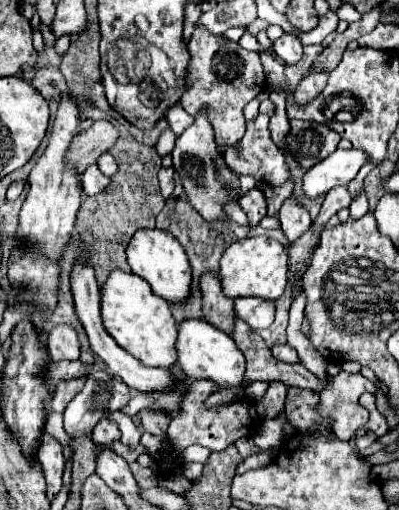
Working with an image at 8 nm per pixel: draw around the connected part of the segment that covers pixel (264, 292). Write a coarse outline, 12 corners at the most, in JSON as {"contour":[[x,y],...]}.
{"contour":[[252,236],[220,260],[228,298],[284,294],[288,258],[280,242]]}

